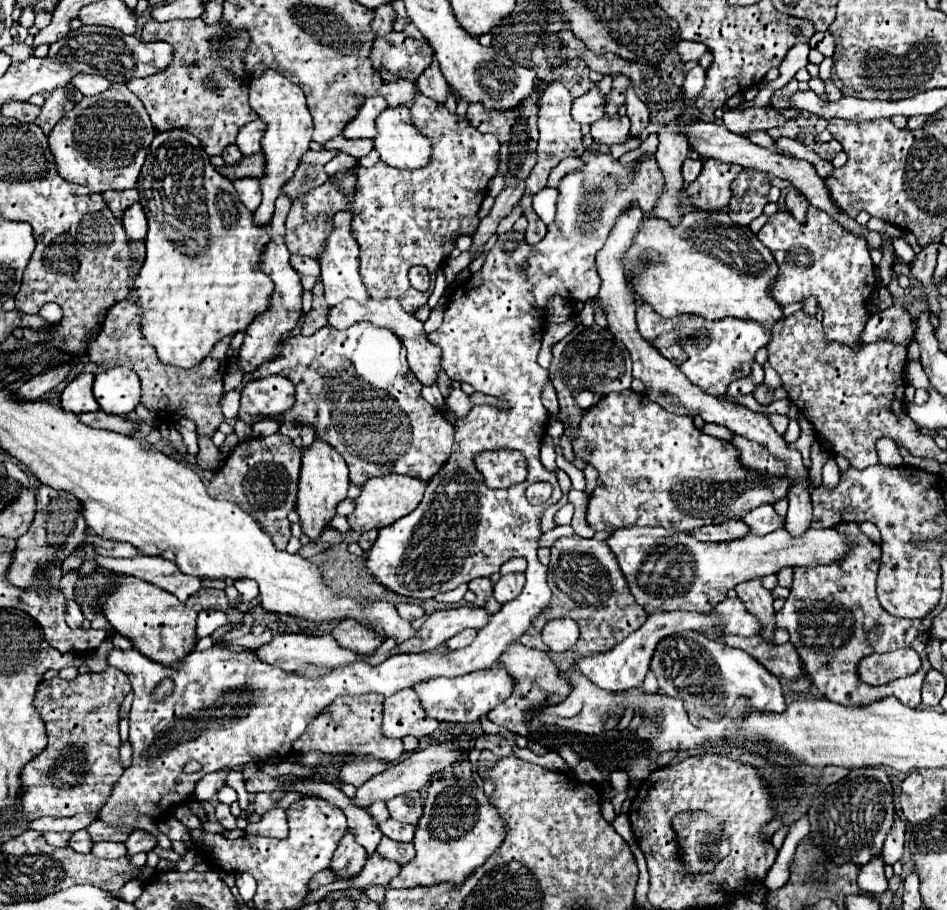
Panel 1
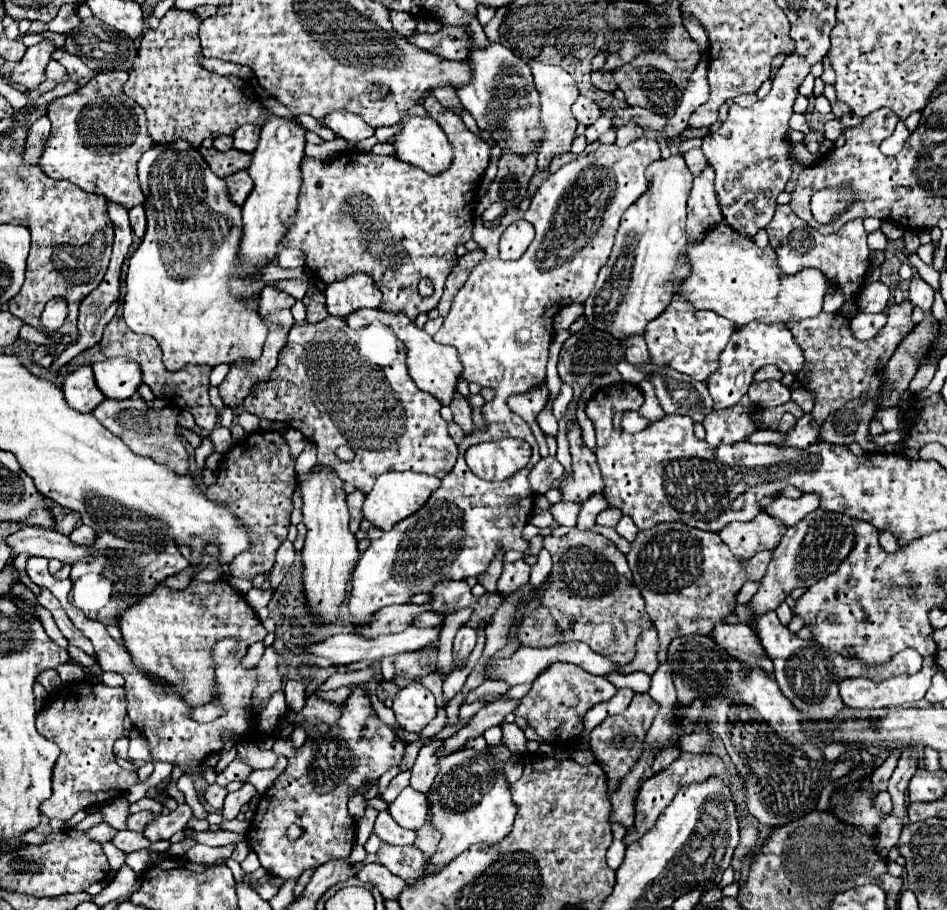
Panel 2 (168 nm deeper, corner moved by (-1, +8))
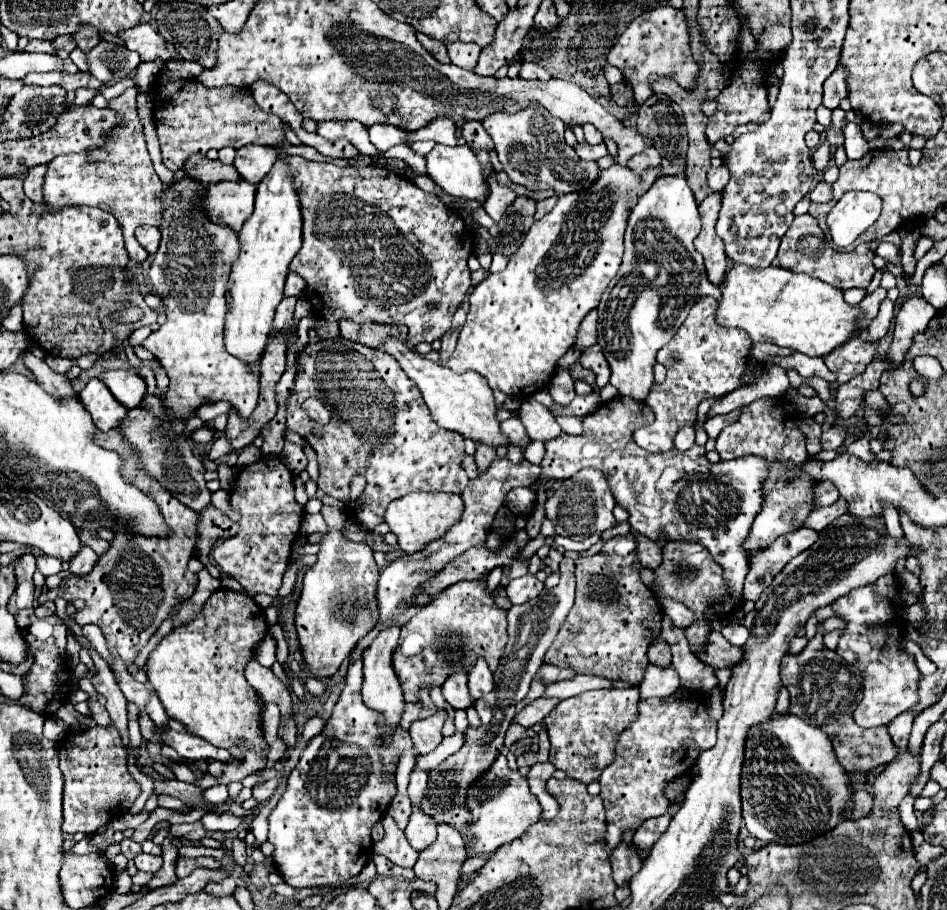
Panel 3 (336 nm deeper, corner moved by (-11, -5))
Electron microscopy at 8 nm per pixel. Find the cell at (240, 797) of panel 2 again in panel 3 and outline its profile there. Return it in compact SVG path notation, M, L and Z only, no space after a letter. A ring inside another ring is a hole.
M233 840L233 858L239 866L247 864L247 852L245 852L245 842L241 840Z

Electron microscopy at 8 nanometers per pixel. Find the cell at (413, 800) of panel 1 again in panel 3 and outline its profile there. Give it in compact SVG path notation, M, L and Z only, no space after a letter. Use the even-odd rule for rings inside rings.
M413 808L413 814L409 818L409 824L405 828L405 836L409 844L421 852L427 846L431 846L437 838L437 824L431 820L431 816L419 812L419 808Z

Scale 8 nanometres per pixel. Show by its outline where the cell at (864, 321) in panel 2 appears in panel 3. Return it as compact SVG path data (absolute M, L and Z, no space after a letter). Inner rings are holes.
M853 338L845 346L825 356L825 364L837 376L837 382L845 384L867 368L875 352L877 352L877 342L871 344L865 338Z

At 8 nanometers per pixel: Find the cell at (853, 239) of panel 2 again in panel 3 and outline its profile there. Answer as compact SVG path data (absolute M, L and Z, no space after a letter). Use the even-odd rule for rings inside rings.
M797 216L793 220L793 224L789 226L787 234L781 240L779 246L779 266L791 272L805 272L811 274L831 286L837 286L841 290L849 290L849 288L867 288L873 274L877 272L873 266L873 252L867 248L867 244L859 244L853 252L837 252L829 246L829 242L825 240L823 230L819 228L817 220L813 216Z

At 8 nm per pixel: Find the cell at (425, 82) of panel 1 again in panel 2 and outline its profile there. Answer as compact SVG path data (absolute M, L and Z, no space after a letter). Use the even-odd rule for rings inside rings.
M445 85L443 87L435 87L431 93L439 99L439 103L443 107L447 107L447 109L451 109L455 113L461 111L461 101L457 99L457 93L453 91L453 87L445 87Z

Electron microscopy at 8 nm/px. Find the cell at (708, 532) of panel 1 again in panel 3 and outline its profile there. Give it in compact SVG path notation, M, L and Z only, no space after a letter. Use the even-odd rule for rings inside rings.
M799 528L799 532L781 536L779 540L775 540L775 544L771 544L771 548L767 548L767 552L755 556L745 578L743 598L755 602L761 596L761 592L771 584L775 574L779 574L785 568L785 564L791 562L799 552L815 544L817 536L819 534L811 528Z

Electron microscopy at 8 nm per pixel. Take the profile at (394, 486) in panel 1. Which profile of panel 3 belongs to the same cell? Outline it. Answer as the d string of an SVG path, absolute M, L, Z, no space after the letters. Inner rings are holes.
M415 492L411 496L403 496L389 504L385 522L391 526L393 534L399 538L399 548L407 554L415 554L423 550L429 542L439 540L447 534L447 530L463 516L463 500L459 494L445 492Z

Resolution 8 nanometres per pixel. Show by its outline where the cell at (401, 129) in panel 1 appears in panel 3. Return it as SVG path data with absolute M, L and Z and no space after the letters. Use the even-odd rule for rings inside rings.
M435 144L435 148L425 158L431 178L447 194L485 204L489 198L489 186L483 178L483 168L471 148Z

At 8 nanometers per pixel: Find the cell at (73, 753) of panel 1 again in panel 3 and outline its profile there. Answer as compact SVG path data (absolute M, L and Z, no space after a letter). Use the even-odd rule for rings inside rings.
M115 726L91 728L79 736L69 736L65 746L59 750L61 772L65 778L63 790L63 832L67 834L95 834L99 826L129 812L141 786L131 778L127 770L127 750L119 740Z

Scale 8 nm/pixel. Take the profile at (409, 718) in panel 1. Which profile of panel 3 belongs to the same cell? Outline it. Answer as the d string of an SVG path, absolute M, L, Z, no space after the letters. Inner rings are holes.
M439 710L435 716L431 718L423 718L423 720L417 720L411 724L411 740L417 748L417 756L425 756L429 752L433 752L441 740L443 740L443 722L447 718L447 712L445 710Z

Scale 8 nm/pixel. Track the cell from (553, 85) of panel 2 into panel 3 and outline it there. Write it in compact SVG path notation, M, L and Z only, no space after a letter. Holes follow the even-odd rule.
M523 62L521 70L519 70L519 78L523 78L523 80L549 80L551 74L545 68L541 68L539 64Z

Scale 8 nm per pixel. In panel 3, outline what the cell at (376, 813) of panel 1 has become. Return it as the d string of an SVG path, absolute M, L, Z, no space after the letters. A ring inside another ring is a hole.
M413 768L411 780L409 780L409 798L413 804L417 804L423 798L423 792L427 792L427 772L421 768Z

